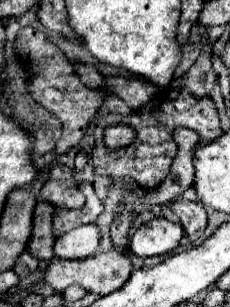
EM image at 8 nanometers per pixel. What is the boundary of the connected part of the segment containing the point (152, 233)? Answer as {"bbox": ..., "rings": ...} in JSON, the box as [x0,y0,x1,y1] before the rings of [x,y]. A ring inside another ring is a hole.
{"bbox":[130,218,182,258],"rings":[[[152,218],[150,222],[144,222],[136,228],[136,232],[130,238],[132,254],[150,258],[174,252],[180,244],[182,228],[176,222],[170,222],[166,218]]]}

